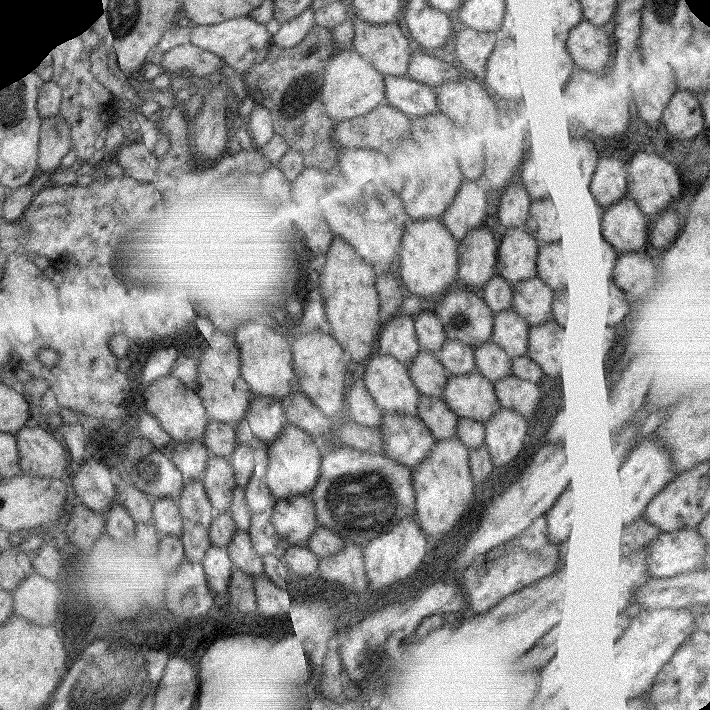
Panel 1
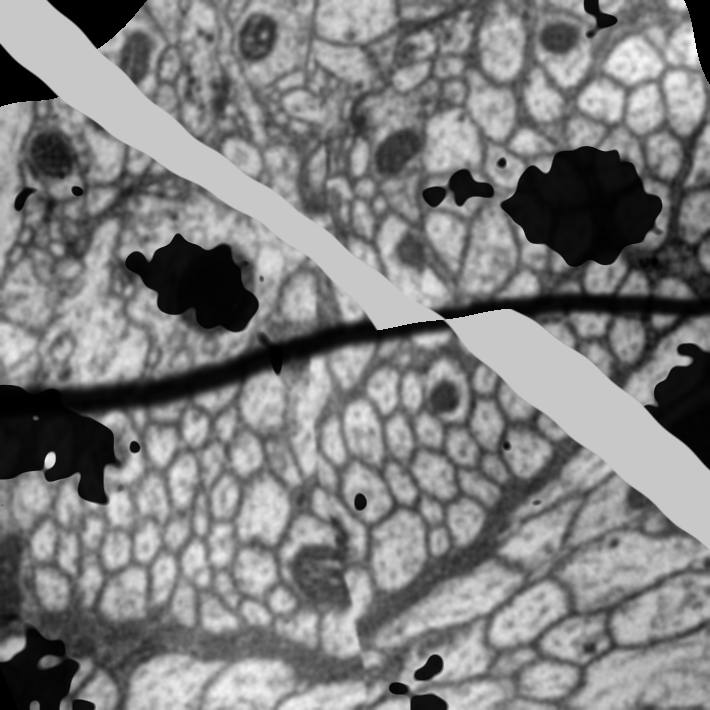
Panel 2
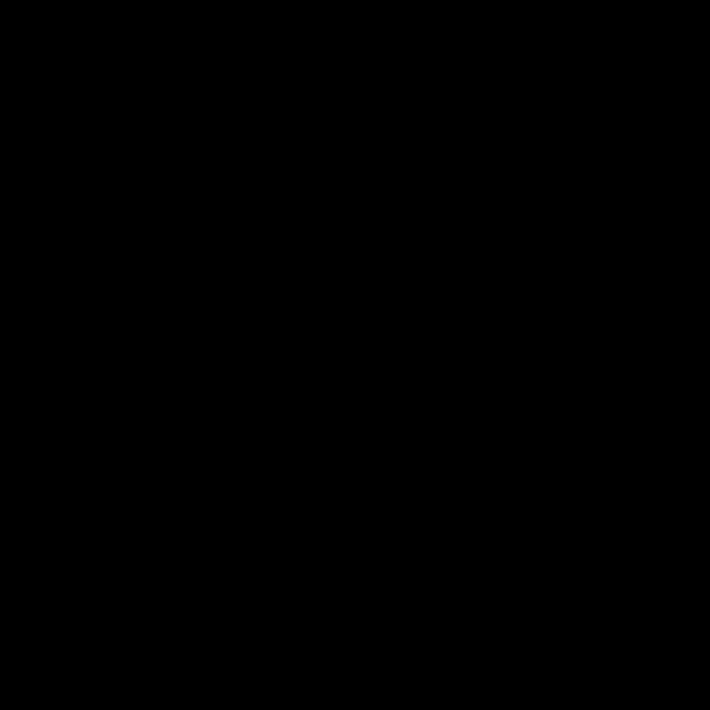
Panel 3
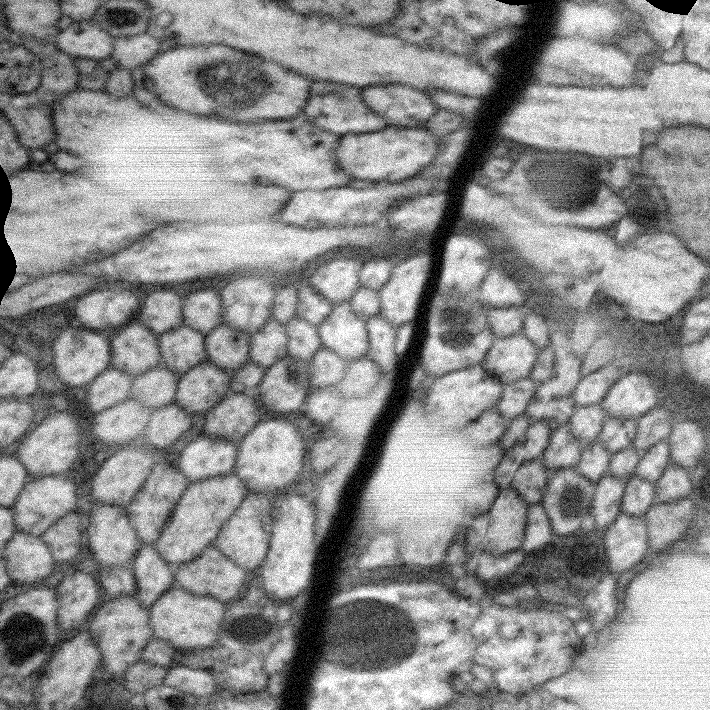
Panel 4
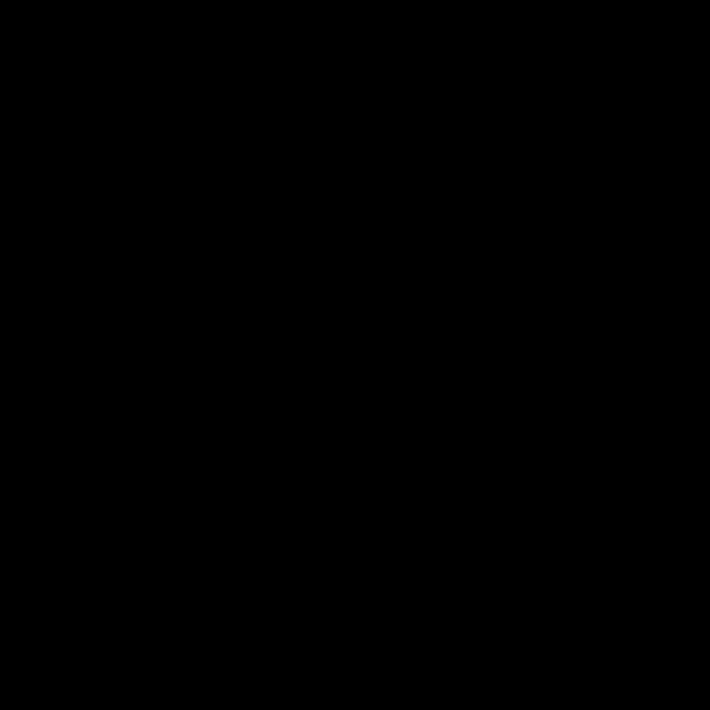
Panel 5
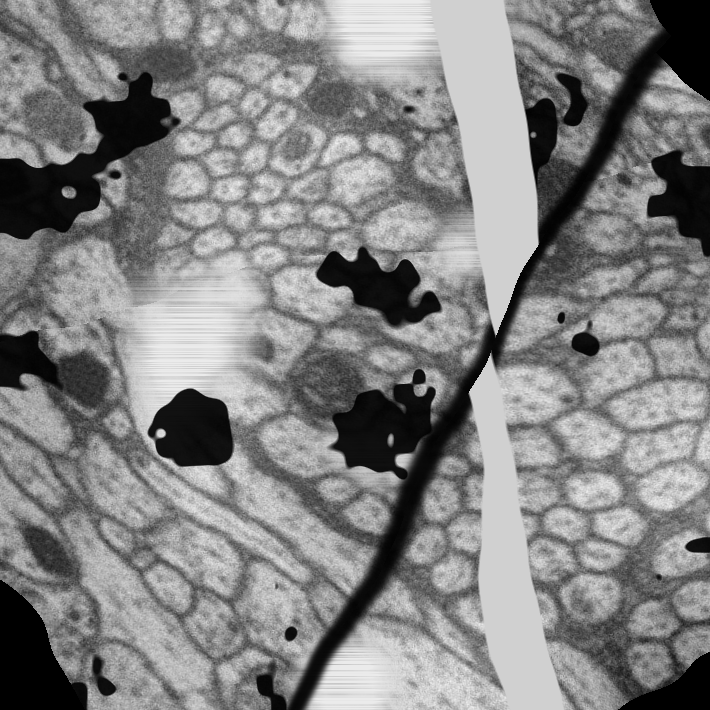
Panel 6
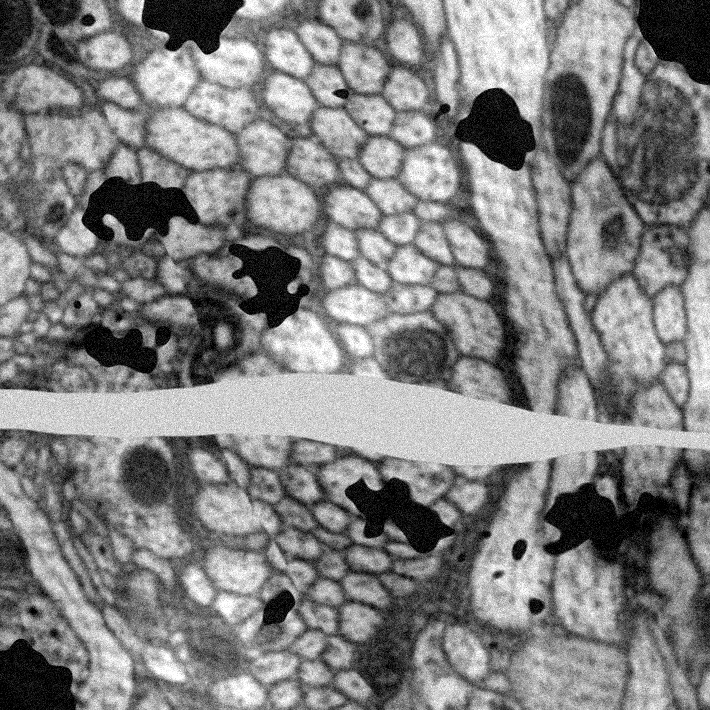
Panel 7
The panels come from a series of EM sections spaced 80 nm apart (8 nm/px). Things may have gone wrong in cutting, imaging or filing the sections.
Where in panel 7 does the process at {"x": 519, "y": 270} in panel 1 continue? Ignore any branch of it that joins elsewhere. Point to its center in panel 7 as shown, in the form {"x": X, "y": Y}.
{"x": 334, "y": 128}

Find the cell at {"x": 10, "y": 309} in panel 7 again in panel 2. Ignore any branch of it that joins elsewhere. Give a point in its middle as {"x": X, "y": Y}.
{"x": 354, "y": 66}

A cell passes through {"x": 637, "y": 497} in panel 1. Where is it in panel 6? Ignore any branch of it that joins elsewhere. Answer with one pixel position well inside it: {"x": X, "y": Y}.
{"x": 207, "y": 558}

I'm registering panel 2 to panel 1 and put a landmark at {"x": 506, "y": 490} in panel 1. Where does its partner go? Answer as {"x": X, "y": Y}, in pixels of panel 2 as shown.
{"x": 460, "y": 579}

